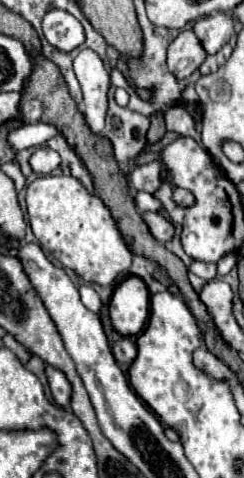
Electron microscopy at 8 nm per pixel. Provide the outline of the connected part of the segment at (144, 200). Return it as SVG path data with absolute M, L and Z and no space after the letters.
M139 191L135 195L135 205L139 211L159 211L163 207L161 201L157 201L151 193L145 193L145 191Z

